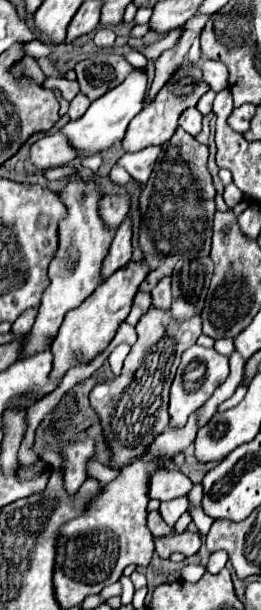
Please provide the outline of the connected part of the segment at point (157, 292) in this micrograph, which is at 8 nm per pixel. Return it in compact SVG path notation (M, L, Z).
M162 278L154 288L152 288L152 306L160 310L168 310L172 302L172 292L170 292L170 278Z

